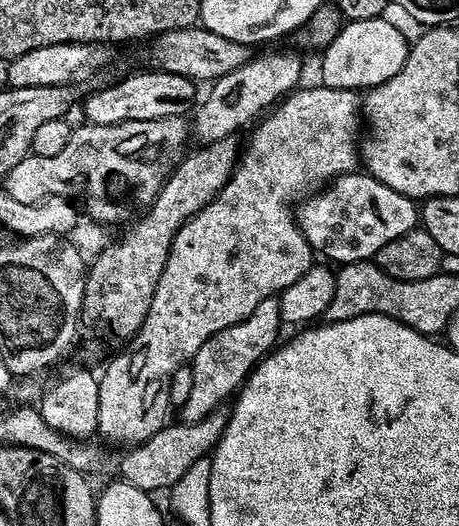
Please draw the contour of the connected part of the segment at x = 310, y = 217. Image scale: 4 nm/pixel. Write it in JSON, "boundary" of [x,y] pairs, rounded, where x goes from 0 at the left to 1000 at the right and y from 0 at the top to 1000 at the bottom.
{"boundary":[[[769,325],[662,376],[641,411],[680,475],[745,506],[813,494],[850,454],[867,454],[867,447],[908,433],[911,390],[900,376],[858,363],[858,356],[841,356],[841,348],[802,335],[800,327]]]}

